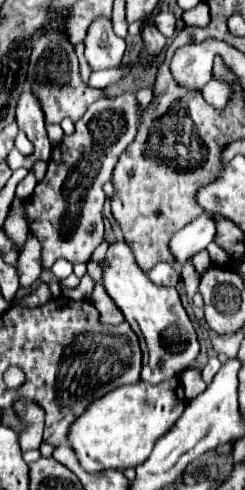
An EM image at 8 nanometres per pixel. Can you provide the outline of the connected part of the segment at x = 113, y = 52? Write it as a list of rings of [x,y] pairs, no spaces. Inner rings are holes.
[[[100,16],[88,26],[84,44],[86,44],[86,60],[92,66],[92,70],[116,68],[122,64],[126,44],[120,36],[114,34],[110,18]]]

